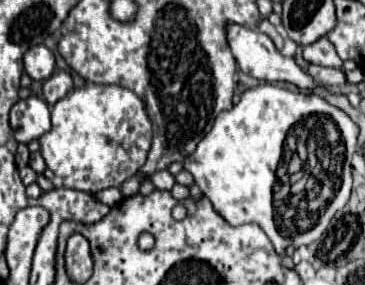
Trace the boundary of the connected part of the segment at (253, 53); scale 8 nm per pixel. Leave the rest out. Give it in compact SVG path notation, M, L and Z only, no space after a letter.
M226 23L226 39L230 43L230 51L238 63L238 69L250 77L262 79L262 81L290 81L294 85L298 85L300 89L312 89L316 83L310 75L306 75L292 57L284 57L276 45L272 43L272 39L264 33L260 33L258 29L248 29L236 23Z

